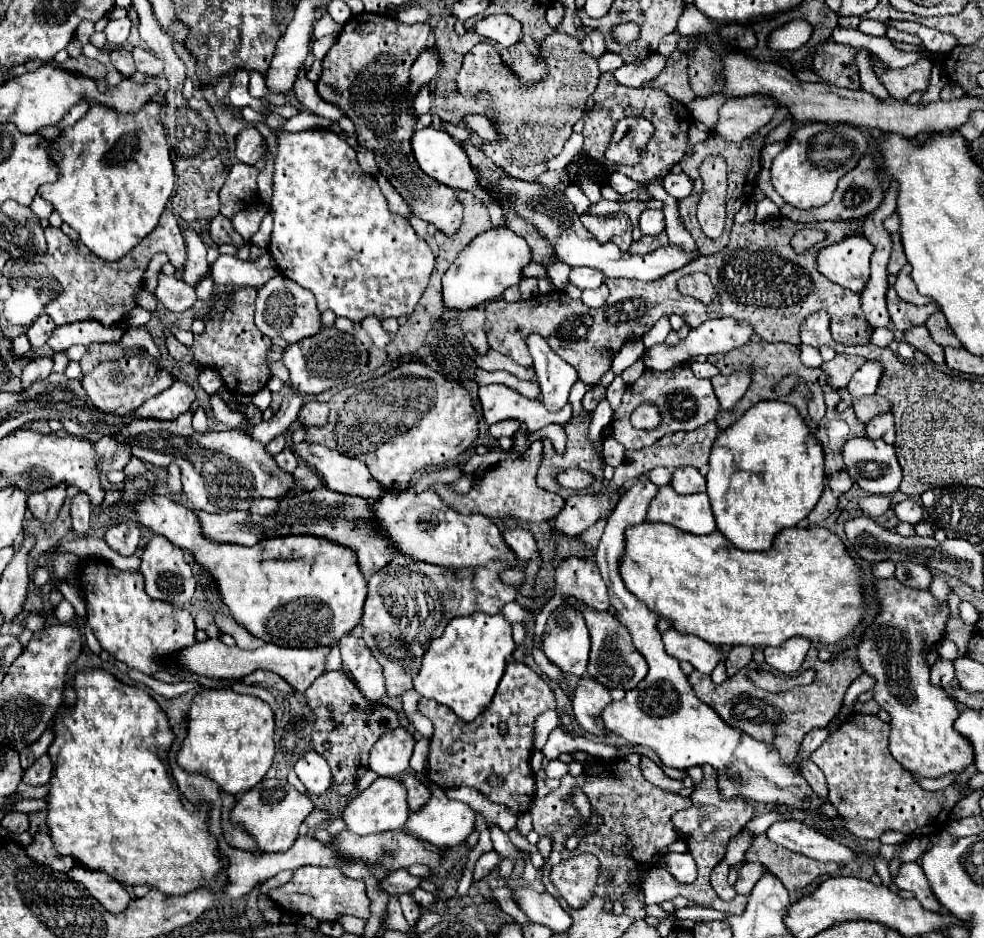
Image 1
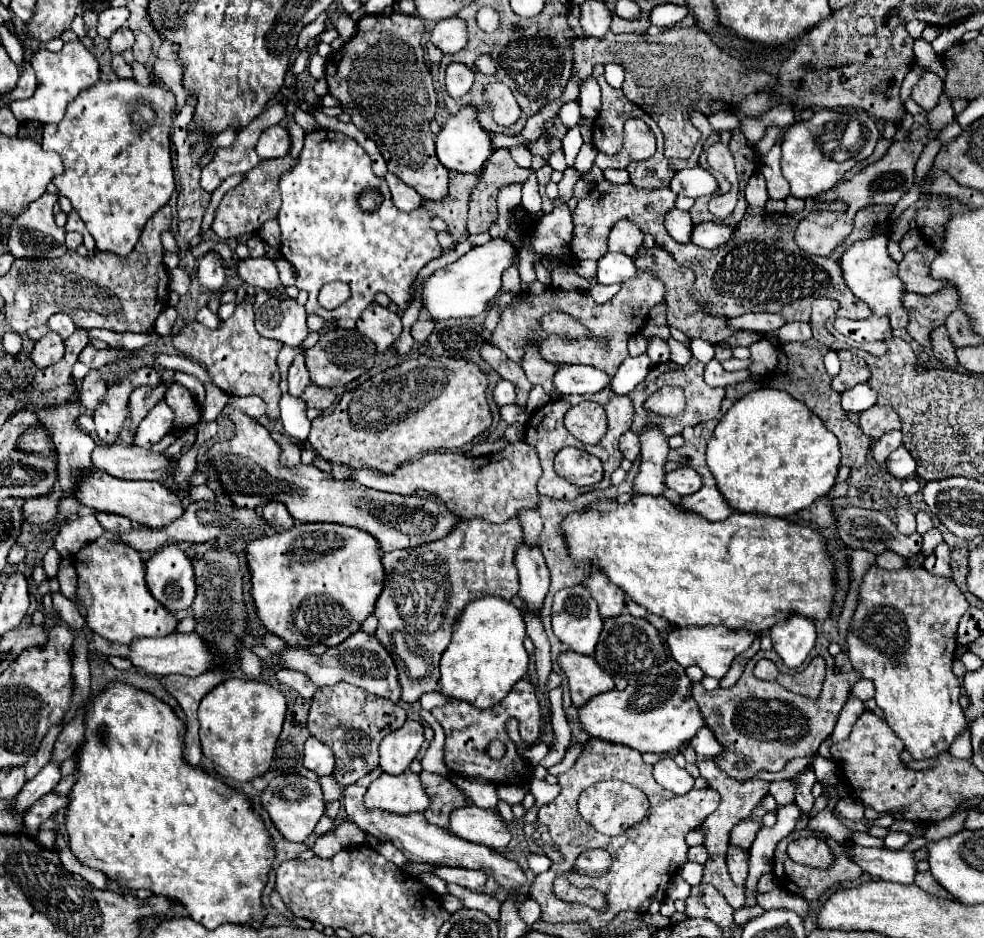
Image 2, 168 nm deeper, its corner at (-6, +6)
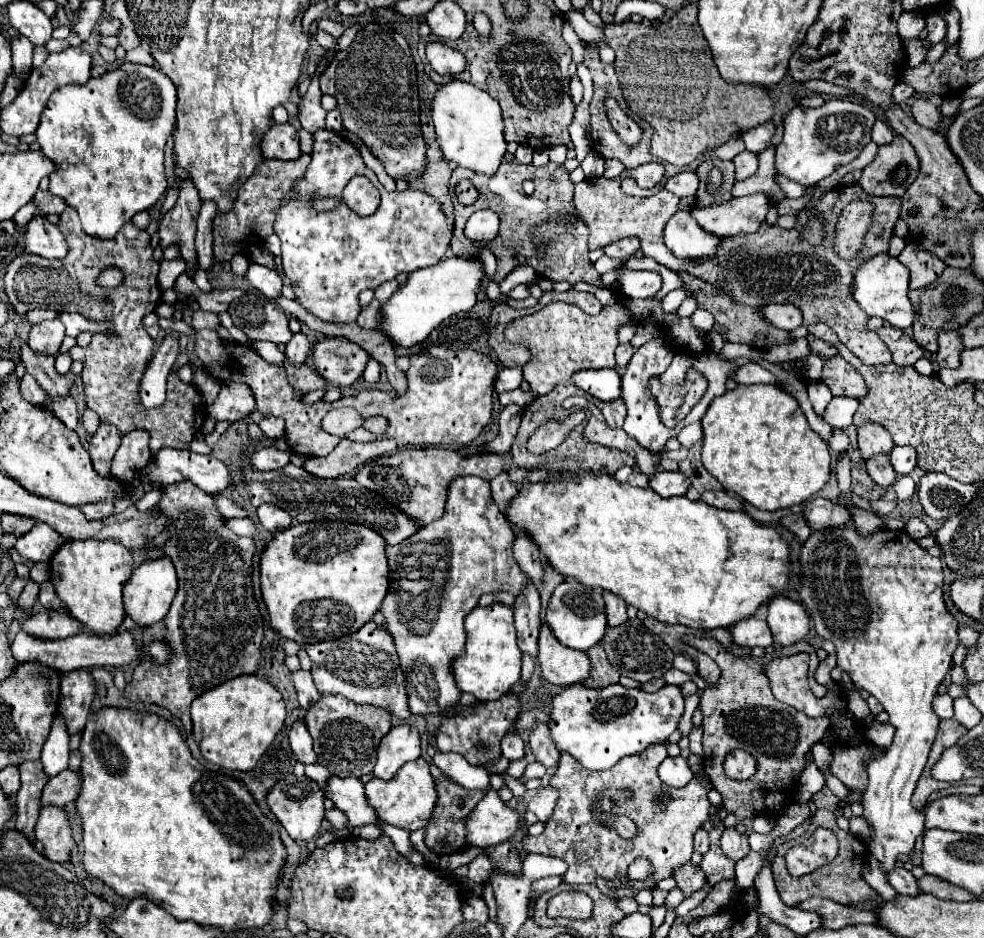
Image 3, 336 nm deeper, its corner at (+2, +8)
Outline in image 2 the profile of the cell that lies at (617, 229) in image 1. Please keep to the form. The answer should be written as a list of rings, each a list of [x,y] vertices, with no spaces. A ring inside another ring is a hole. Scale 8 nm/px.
[[[621,219],[617,225],[613,225],[609,233],[609,251],[619,251],[629,257],[637,253],[637,249],[643,243],[643,231],[629,223],[629,219]]]

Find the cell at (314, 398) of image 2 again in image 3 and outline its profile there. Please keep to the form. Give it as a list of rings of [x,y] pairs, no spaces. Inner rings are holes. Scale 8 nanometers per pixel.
[[[285,359],[285,369],[287,369],[287,379],[289,383],[303,391],[303,393],[309,393],[313,389],[325,389],[327,387],[327,381],[313,369],[313,365],[305,363],[305,365],[293,365]]]

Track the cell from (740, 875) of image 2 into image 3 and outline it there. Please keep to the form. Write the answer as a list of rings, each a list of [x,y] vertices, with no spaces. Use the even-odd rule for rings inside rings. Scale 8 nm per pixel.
[[[735,827],[725,829],[723,837],[721,837],[721,849],[725,851],[727,857],[739,861],[749,853],[749,843],[747,843],[747,835],[741,835],[735,831]]]

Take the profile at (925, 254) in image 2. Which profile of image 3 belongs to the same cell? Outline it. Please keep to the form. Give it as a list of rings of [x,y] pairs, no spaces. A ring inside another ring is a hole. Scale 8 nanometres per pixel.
[[[909,241],[897,259],[911,271],[911,289],[929,287],[945,269],[945,263],[939,257],[921,249],[915,241]]]

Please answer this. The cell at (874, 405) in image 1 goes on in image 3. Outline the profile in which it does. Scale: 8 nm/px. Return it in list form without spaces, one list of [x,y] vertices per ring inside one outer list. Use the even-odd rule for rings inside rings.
[[[863,425],[859,427],[859,453],[867,461],[879,453],[891,453],[895,447],[891,435],[881,425]]]

